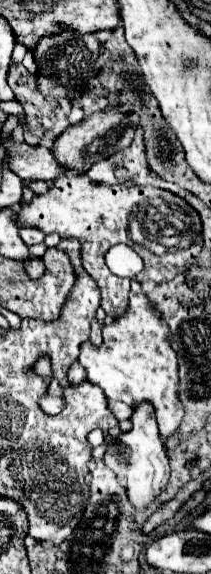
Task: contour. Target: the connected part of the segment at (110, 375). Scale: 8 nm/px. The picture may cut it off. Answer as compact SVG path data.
M133 279L127 313L103 327L103 343L99 347L85 341L79 355L79 363L85 367L87 379L99 385L107 399L117 399L127 405L149 401L155 409L155 419L163 437L169 437L183 419L183 407L175 395L179 389L177 355L171 351L167 337L169 329L159 311L149 303L139 283Z

